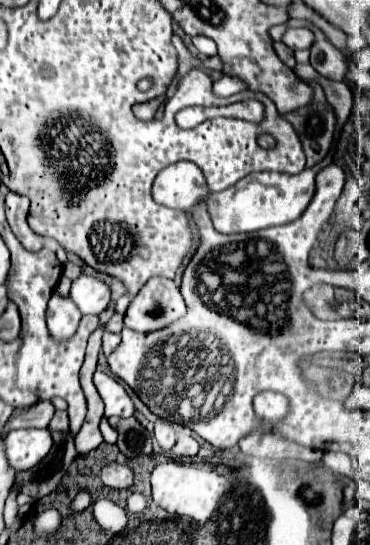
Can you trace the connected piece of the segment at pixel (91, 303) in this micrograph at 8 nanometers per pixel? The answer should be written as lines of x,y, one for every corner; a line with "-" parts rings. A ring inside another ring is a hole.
81,274
73,284
69,298
81,314
101,314
109,304
109,288
95,276

